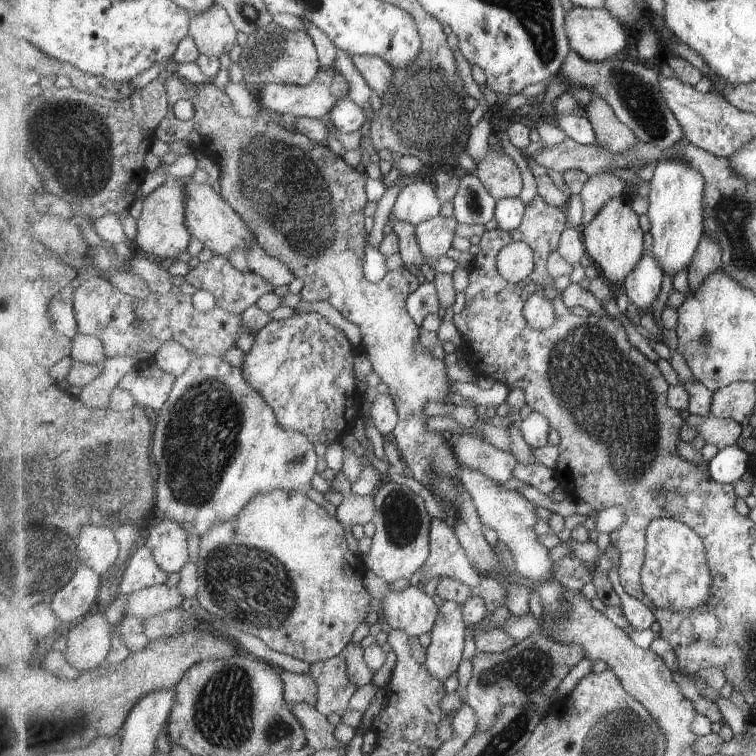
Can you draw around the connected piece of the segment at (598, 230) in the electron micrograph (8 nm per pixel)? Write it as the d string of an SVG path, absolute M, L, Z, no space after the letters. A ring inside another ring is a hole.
M625 194L607 202L597 218L586 224L582 230L586 254L593 259L593 264L598 265L611 284L623 283L625 277L640 264L646 254L644 234L639 226L639 215L633 210L632 203Z

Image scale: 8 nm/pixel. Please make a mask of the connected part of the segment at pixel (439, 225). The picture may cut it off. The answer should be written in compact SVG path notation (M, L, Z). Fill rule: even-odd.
M441 213L416 225L417 238L423 254L433 259L452 254L452 242L456 237L455 228L459 223L454 216L446 217Z

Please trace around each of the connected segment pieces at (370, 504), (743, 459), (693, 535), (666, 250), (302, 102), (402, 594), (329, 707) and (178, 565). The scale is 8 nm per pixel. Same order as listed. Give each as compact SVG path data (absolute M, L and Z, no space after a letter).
M345 492L343 502L337 507L336 517L345 525L367 524L376 515L376 504L371 495Z
M738 445L720 449L709 461L710 478L724 485L733 485L751 470L751 462L752 456Z
M667 517L653 520L646 531L648 545L642 568L642 585L654 604L675 612L707 603L712 596L714 578L708 565L704 538L693 527Z
M678 158L665 159L658 162L650 182L648 218L649 233L653 238L652 254L661 263L665 274L674 275L687 269L699 249L700 240L705 236L704 190L706 180L700 170L693 168L687 161Z
M321 66L316 80L305 86L282 85L279 83L267 83L262 86L259 100L262 106L271 109L274 114L285 118L311 117L312 119L327 119L328 114L337 106L340 100L351 98L348 78L335 67Z
M367 568L365 586L373 599L382 600L382 618L389 624L390 630L405 631L412 637L429 634L433 630L440 606L435 604L435 600L429 594L425 594L421 585L409 586L402 591L391 590L391 586L384 578L381 578L373 569Z
M337 655L328 661L319 661L310 665L309 674L315 679L319 690L314 704L325 716L342 716L351 706L352 696L358 686L348 673L345 655Z
M166 518L149 528L145 546L155 555L160 567L169 574L181 572L189 562L187 532L175 520Z

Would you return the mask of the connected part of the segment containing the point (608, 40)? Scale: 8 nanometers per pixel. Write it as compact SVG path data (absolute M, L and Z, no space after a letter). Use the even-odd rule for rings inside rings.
M573 6L567 12L565 28L568 32L572 50L580 54L584 59L593 62L621 57L623 50L627 48L629 38L627 38L627 32L623 28L623 23L605 7L602 9L590 9Z

